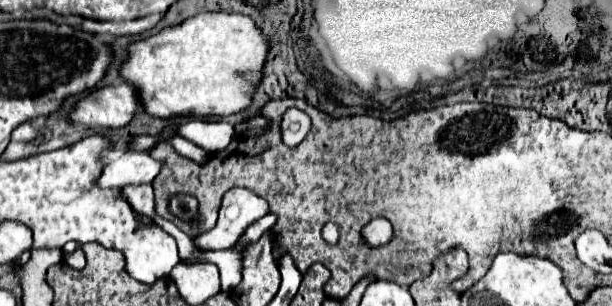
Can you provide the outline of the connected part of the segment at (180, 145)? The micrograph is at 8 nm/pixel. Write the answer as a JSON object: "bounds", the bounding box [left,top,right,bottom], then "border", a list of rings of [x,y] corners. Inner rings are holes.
{"bounds":[168,137,208,163],"border":[[[173,137],[168,143],[175,149],[181,156],[192,159],[196,163],[204,163],[204,159],[208,159],[208,153],[204,149],[200,149],[198,145],[194,145],[192,141],[184,139],[184,137]]]}

